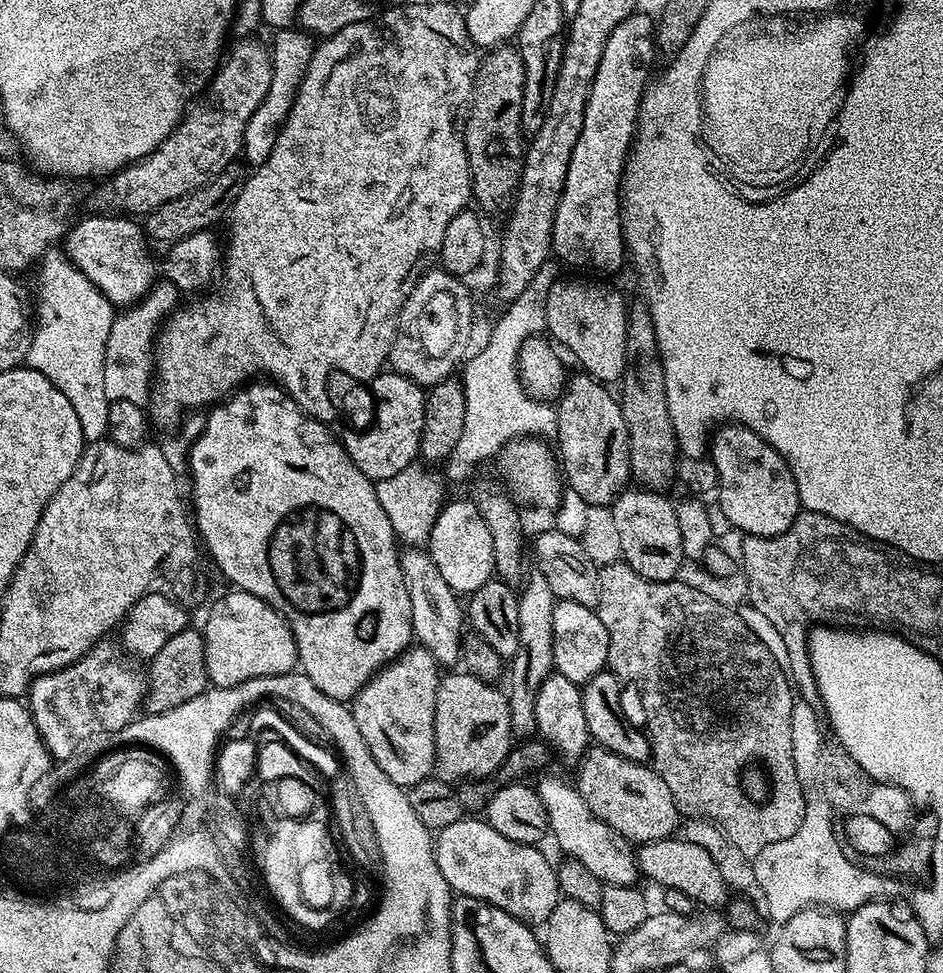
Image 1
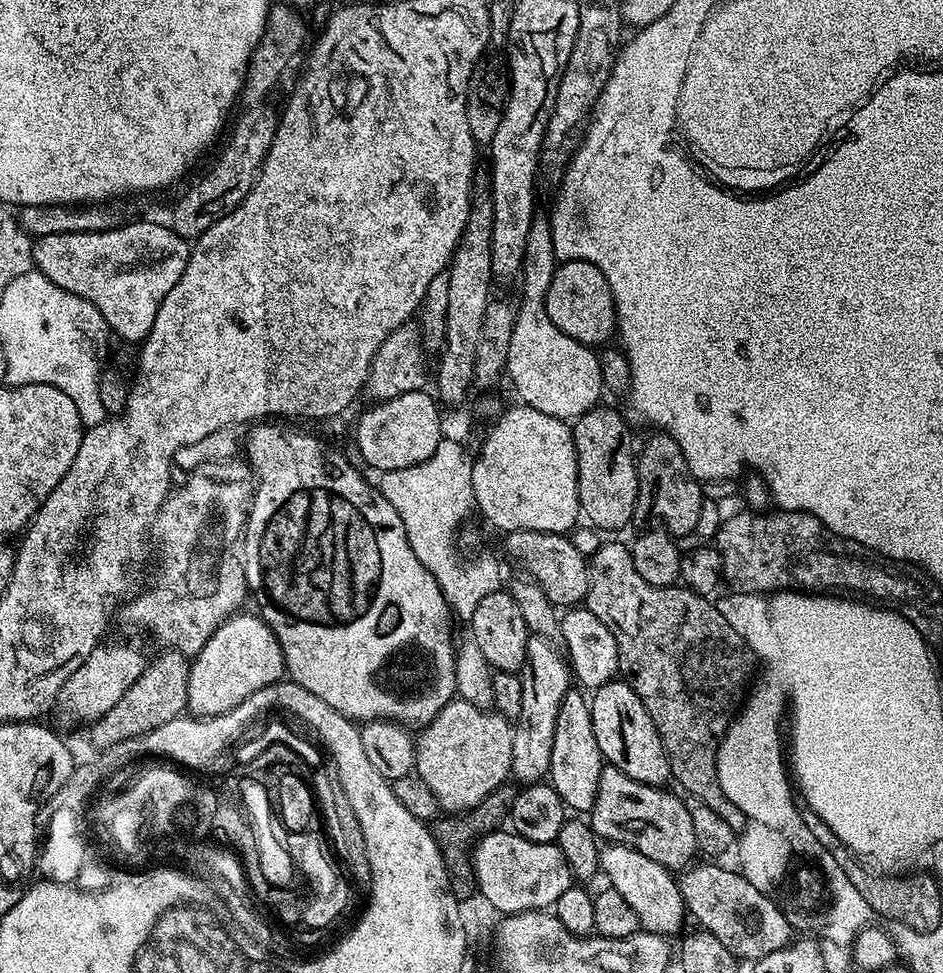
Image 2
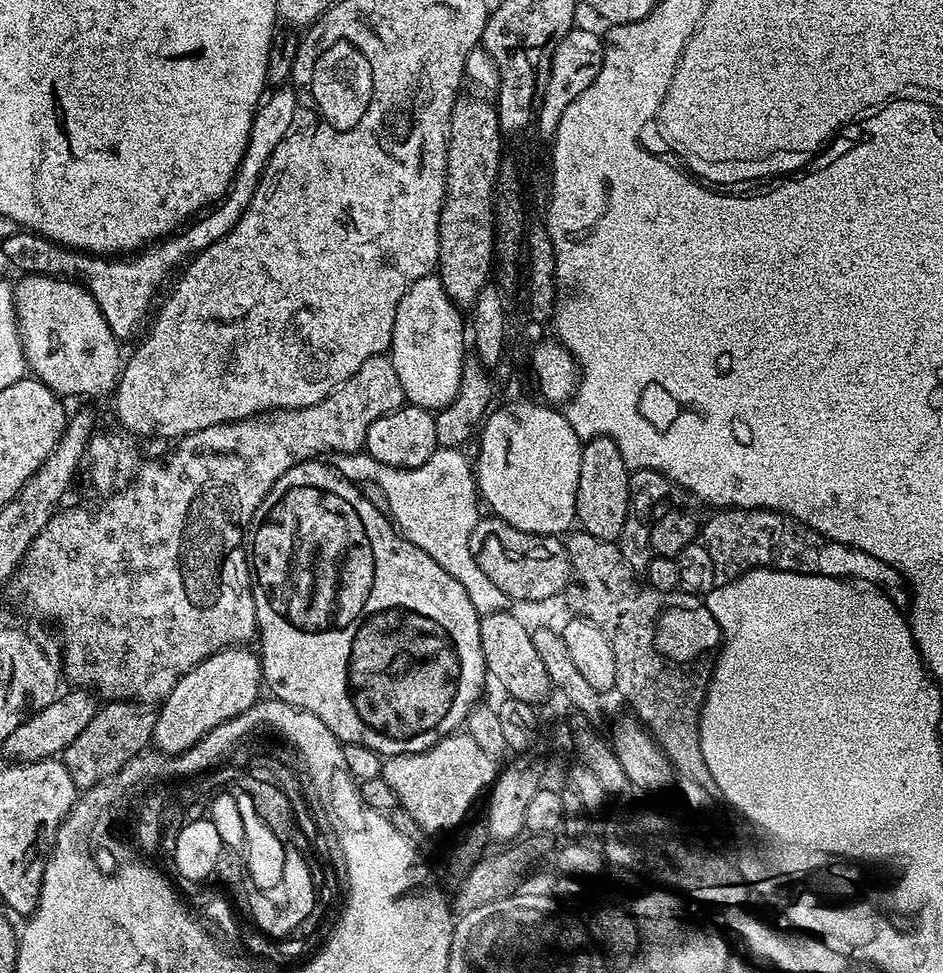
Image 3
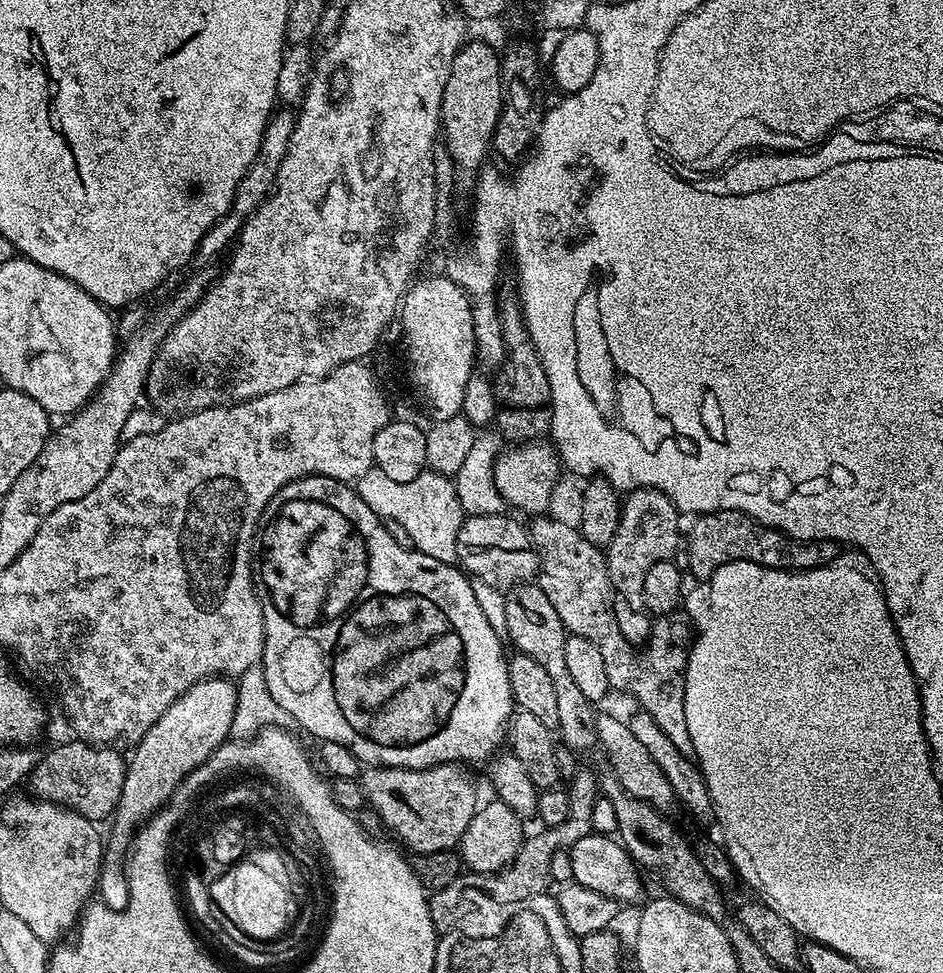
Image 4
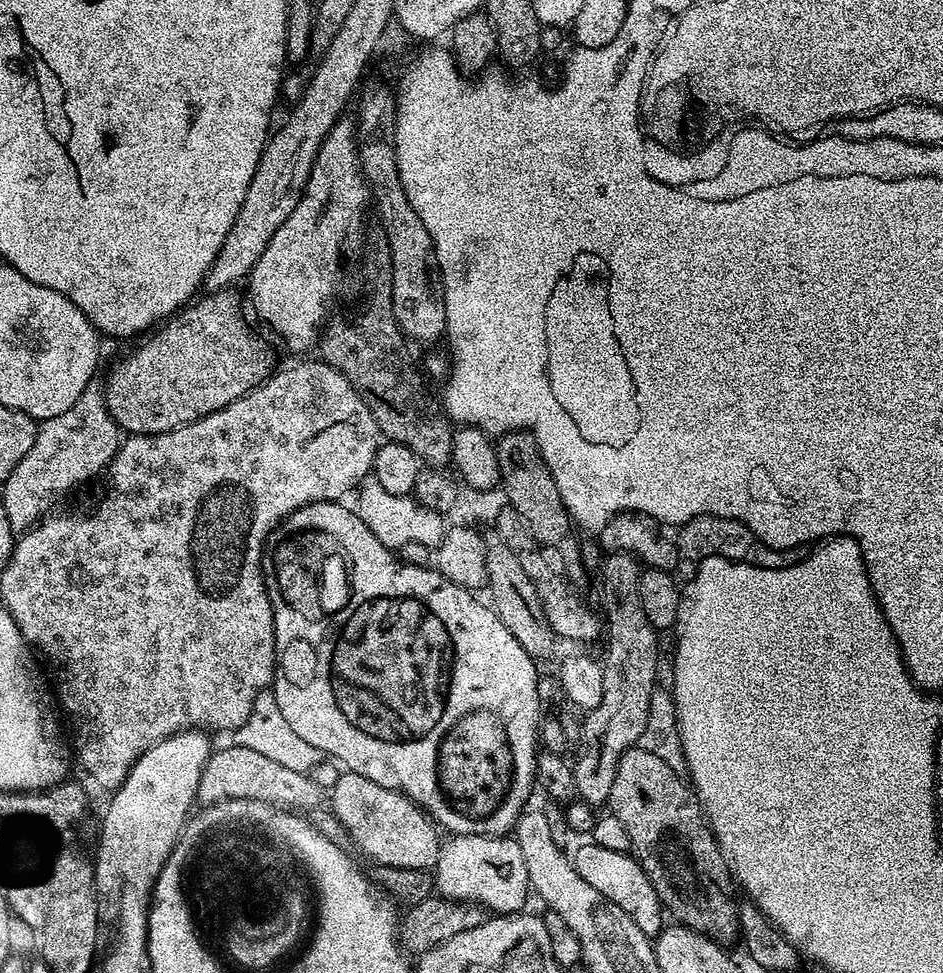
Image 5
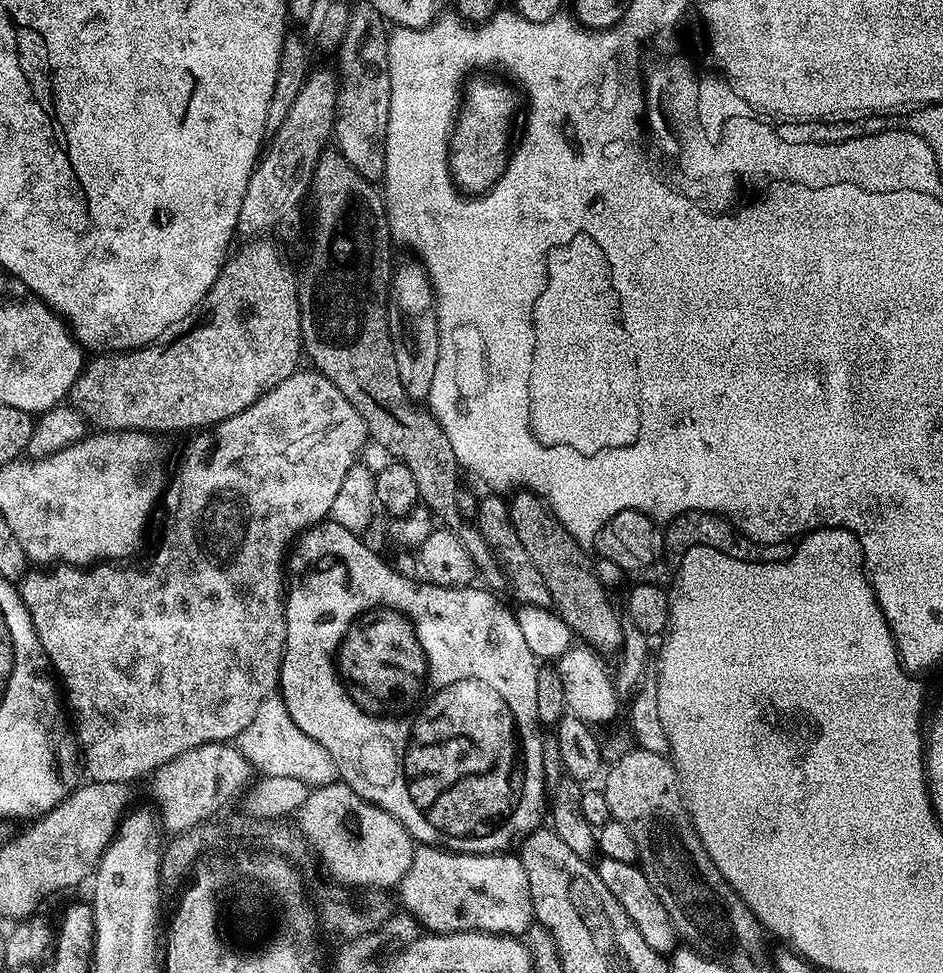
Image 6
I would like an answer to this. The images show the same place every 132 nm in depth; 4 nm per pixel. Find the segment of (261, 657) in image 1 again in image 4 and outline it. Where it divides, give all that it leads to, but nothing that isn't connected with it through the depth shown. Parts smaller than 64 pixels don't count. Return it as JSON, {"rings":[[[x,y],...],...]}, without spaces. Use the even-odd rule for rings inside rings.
{"rings":[[[213,678],[199,680],[190,690],[186,690],[146,730],[146,734],[135,745],[132,758],[127,761],[125,784],[115,813],[111,817],[112,833],[106,836],[104,863],[98,881],[98,896],[107,908],[120,912],[128,905],[128,873],[126,853],[137,835],[136,827],[143,820],[159,813],[168,803],[178,785],[196,768],[202,767],[217,748],[231,737],[231,723],[236,710],[236,687],[231,679]]]}

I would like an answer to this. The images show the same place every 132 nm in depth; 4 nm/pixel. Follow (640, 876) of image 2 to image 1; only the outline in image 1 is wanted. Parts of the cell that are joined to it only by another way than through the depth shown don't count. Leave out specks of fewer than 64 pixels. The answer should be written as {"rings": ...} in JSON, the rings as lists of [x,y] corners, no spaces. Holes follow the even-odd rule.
{"rings":[[[543,776],[539,777],[540,784],[537,783],[535,789],[542,798],[542,806],[546,806],[551,839],[556,839],[557,846],[564,851],[563,855],[582,862],[604,884],[635,885],[636,876],[641,875],[641,870],[636,864],[636,853],[629,840],[593,814],[590,806],[586,806],[586,798],[582,798],[579,790],[569,781],[567,784],[560,776]]]}

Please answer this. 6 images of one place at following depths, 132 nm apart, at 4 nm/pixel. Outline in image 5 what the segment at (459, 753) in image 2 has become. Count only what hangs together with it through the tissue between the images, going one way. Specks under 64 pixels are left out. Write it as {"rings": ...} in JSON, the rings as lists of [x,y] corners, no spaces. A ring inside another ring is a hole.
{"rings":[[[344,770],[330,790],[330,796],[331,815],[348,831],[348,838],[360,841],[373,856],[378,856],[388,864],[409,865],[425,870],[435,865],[442,843],[441,833],[432,817],[404,793],[378,786],[378,782],[362,778],[362,774]]]}

